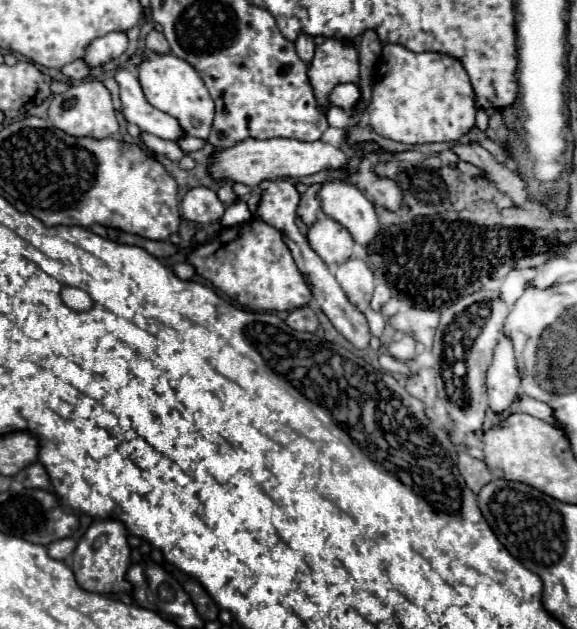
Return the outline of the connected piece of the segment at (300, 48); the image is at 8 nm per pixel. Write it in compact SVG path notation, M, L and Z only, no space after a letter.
M298 35L298 39L294 43L296 43L296 51L298 51L300 59L306 61L306 63L310 63L310 59L314 55L314 47L316 47L314 39L310 35Z

